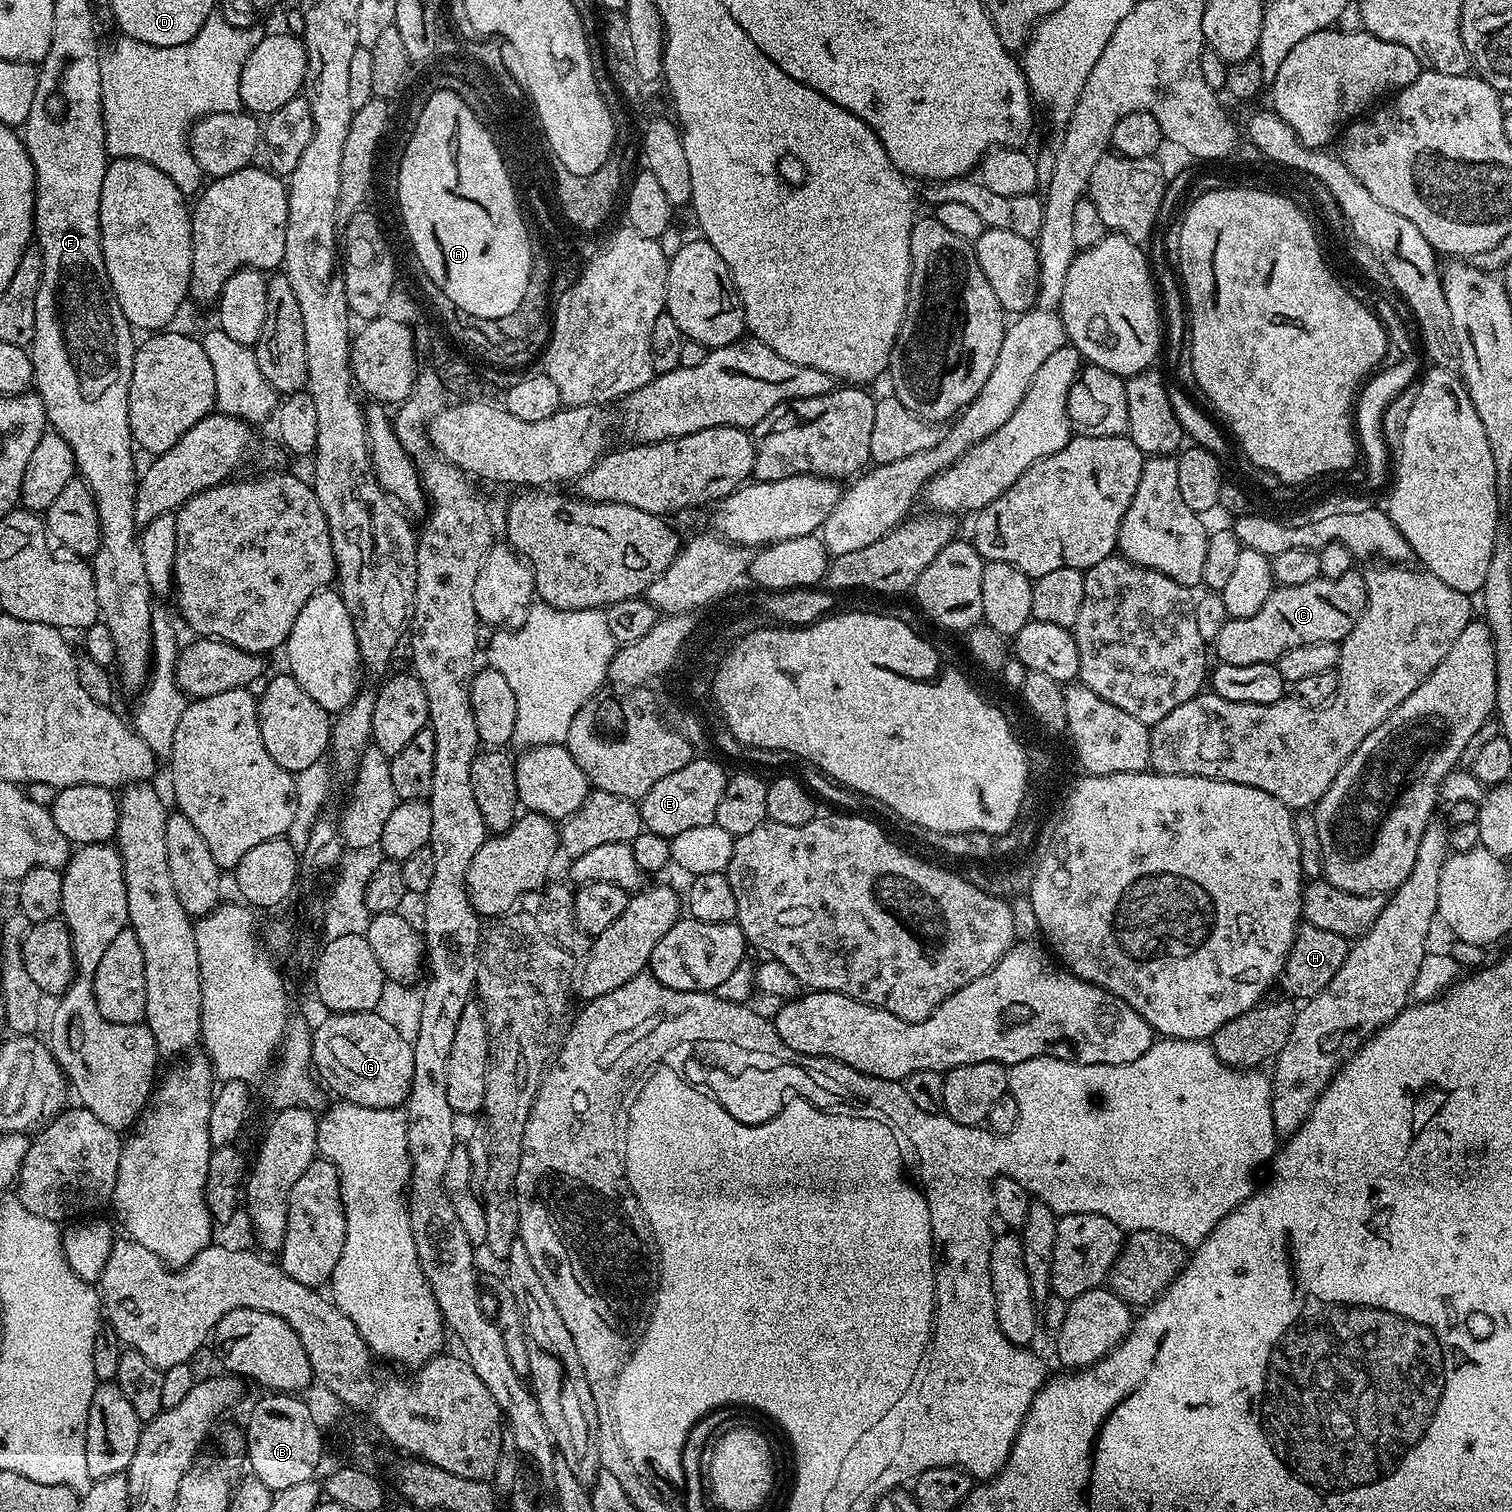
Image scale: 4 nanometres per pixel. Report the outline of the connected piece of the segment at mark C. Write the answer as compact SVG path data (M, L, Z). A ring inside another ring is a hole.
M1356 570L1333 580L1317 578L1302 582L1302 586L1277 587L1268 595L1266 602L1262 602L1262 610L1258 610L1258 614L1250 614L1250 618L1230 618L1226 626L1218 630L1218 638L1214 642L1215 659L1230 666L1250 666L1275 662L1285 650L1294 646L1314 642L1336 644L1352 633L1358 618L1362 618L1365 606L1364 577Z

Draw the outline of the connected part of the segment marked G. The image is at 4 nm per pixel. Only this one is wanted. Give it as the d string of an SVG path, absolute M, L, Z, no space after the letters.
M338 1012L335 1014L325 1015L325 1020L317 1026L316 1032L311 1033L312 1037L312 1068L315 1075L324 1079L323 1087L336 1095L341 1101L349 1104L357 1104L358 1106L366 1106L367 1108L400 1108L405 1103L410 1094L410 1082L414 1078L414 1050L412 1049L412 1041L402 1038L393 1026L390 1026L385 1019L380 1018L375 1012Z

